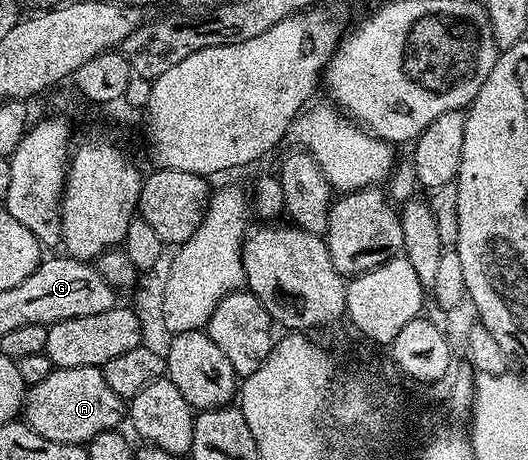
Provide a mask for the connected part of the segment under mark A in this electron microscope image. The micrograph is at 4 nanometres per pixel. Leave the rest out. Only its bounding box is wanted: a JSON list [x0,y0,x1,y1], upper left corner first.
[24,367,128,444]

